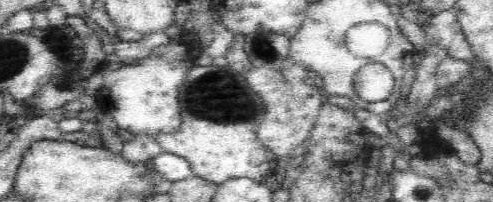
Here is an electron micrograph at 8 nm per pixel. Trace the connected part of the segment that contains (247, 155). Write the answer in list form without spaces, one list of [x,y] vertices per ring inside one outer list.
[[[194,65],[186,77],[179,92],[180,114],[182,122],[177,131],[154,135],[161,151],[171,152],[189,162],[193,175],[206,179],[217,186],[233,178],[249,178],[263,183],[277,164],[276,155],[259,141],[256,131],[261,123],[264,103],[246,82],[246,77],[239,71],[227,66]]]

